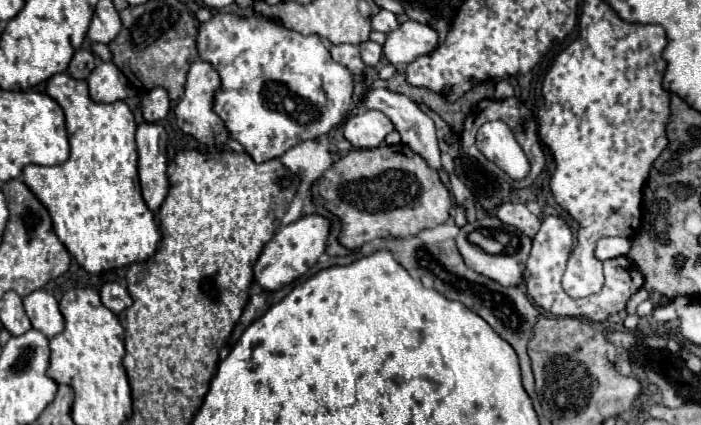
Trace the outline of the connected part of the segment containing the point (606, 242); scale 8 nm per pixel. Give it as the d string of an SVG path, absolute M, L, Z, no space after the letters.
M600 238L596 246L596 258L598 260L610 260L618 256L626 256L630 252L630 240L628 238Z

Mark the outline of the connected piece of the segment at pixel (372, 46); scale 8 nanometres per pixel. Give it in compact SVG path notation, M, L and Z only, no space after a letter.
M372 40L362 42L358 48L360 48L364 64L368 64L368 66L374 66L382 58L382 46L376 44L376 42L372 42Z

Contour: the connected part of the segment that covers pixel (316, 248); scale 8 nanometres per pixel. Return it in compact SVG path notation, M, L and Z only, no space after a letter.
M308 214L298 218L296 222L282 226L276 236L266 244L264 252L254 264L254 280L264 288L264 290L278 290L284 284L294 282L298 276L308 272L320 254L326 248L326 240L330 234L330 220L320 216L320 214Z

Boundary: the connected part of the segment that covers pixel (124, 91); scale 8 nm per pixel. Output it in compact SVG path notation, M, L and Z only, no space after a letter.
M100 62L86 78L86 82L90 88L90 96L96 102L116 102L136 94L126 76L112 62Z

